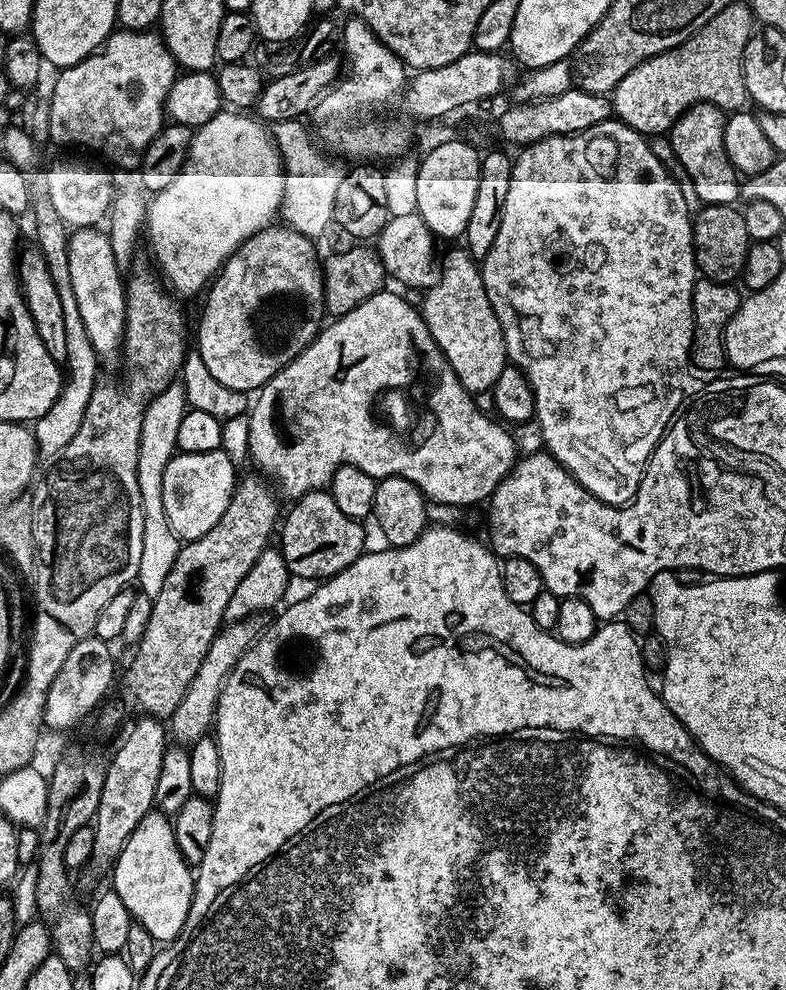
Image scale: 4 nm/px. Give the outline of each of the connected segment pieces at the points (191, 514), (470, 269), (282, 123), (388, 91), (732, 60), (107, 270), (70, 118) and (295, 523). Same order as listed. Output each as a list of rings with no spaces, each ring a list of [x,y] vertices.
[[[223,449],[178,452],[167,463],[163,474],[163,506],[171,528],[183,541],[197,540],[209,533],[228,506],[238,483],[237,465]]]
[[[465,249],[450,251],[444,265],[439,265],[436,283],[423,296],[426,326],[454,374],[458,374],[458,382],[473,394],[491,390],[509,358],[504,350],[502,326],[483,288],[483,273],[477,261]]]
[[[301,119],[277,120],[270,126],[270,135],[280,152],[281,167],[284,169],[283,202],[279,215],[283,223],[309,239],[316,240],[333,223],[334,203],[338,196],[345,171],[339,161],[332,159],[313,140]]]
[[[348,18],[342,24],[342,55],[343,72],[336,83],[316,101],[310,119],[316,123],[314,136],[317,141],[333,157],[352,160],[348,162],[380,162],[376,160],[386,160],[385,162],[395,161],[403,157],[408,148],[408,143],[412,140],[412,132],[408,128],[403,128],[400,124],[383,124],[380,120],[371,120],[368,115],[372,108],[380,108],[383,104],[388,104],[392,99],[399,97],[406,87],[406,65],[402,63],[393,52],[370,30],[366,22],[355,18]]]
[[[730,2],[702,30],[686,42],[634,66],[610,93],[615,119],[641,136],[671,133],[676,119],[696,104],[713,104],[725,114],[741,111],[749,103],[744,81],[744,55],[754,31],[754,17],[747,3]]]
[[[99,227],[75,229],[68,236],[68,254],[71,285],[78,300],[82,323],[99,359],[106,362],[115,356],[117,359],[122,348],[126,322],[126,280],[114,258],[109,233],[100,231]]]
[[[152,30],[129,32],[113,31],[112,35],[82,62],[63,69],[50,90],[49,141],[73,144],[97,152],[111,167],[139,169],[146,146],[166,123],[166,93],[178,75],[178,65],[164,44],[164,37]]]
[[[321,490],[299,497],[292,509],[287,509],[278,528],[278,547],[289,573],[304,580],[324,580],[338,575],[366,551],[364,527],[359,520],[342,514],[331,491]]]

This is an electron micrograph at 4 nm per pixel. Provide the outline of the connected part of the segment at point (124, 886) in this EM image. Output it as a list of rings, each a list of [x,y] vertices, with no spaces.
[[[153,810],[142,818],[118,854],[116,863],[111,866],[111,876],[111,887],[118,898],[122,898],[126,910],[130,910],[133,921],[146,926],[146,934],[158,942],[175,940],[182,926],[186,926],[186,914],[190,914],[194,872],[182,850],[178,850],[169,817]]]

